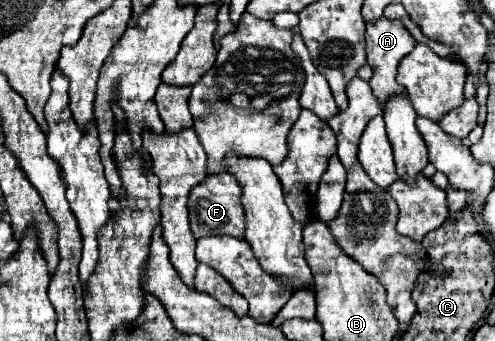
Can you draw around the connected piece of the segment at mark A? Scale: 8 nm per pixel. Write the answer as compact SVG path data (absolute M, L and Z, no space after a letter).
M381 16L381 18L375 18L373 22L367 22L367 36L365 38L367 38L367 64L373 68L373 78L369 80L369 84L373 88L373 94L377 96L377 100L383 106L391 94L405 92L405 88L401 88L401 84L397 84L397 80L395 80L397 64L403 56L407 56L415 48L417 42L411 36L411 32L405 28L403 20L399 20L399 18L391 20L387 16Z

